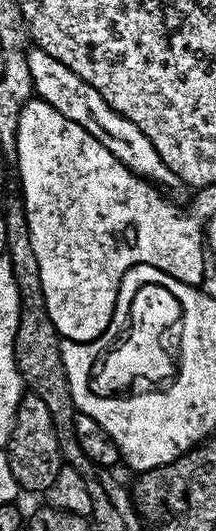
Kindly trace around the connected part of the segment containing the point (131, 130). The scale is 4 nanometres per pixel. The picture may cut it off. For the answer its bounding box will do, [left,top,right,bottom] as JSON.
[27,49,179,188]

